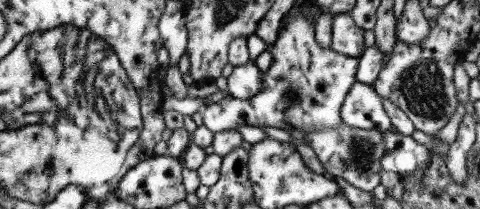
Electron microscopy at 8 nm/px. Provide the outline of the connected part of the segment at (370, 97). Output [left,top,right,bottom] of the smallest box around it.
[339,81,392,134]

